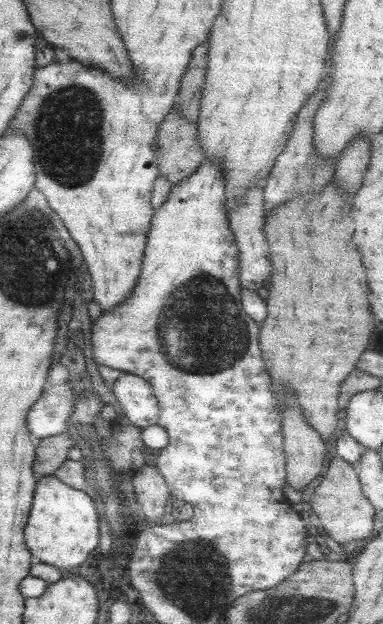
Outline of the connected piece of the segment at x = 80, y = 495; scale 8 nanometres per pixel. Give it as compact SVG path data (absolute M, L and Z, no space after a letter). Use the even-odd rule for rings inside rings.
M55 476L39 478L33 492L29 518L23 528L23 542L31 554L31 562L35 562L29 570L29 576L45 580L49 586L61 580L61 570L71 570L83 564L97 548L97 522L97 506L85 492L73 490Z

